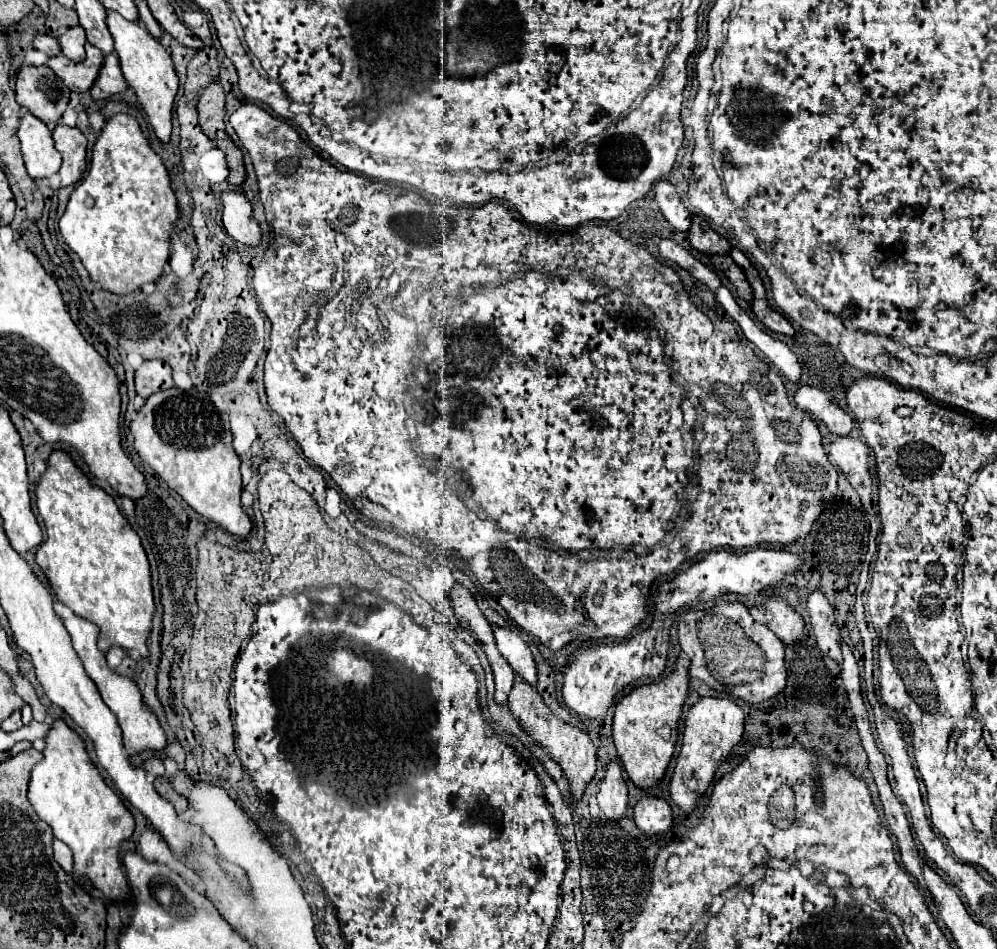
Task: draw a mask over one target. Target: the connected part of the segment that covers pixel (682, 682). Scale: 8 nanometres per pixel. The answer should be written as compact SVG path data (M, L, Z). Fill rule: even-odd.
M680 653L668 677L632 689L628 695L620 697L614 709L614 723L612 723L614 745L628 777L640 789L650 789L664 777L670 757L674 753L676 739L672 737L676 733L680 711L688 695L688 667L690 667L688 655Z

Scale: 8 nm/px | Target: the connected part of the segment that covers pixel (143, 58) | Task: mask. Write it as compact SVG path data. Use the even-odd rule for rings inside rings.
M106 11L106 25L112 33L114 51L120 59L120 67L126 77L126 83L136 91L136 97L142 109L146 111L156 137L162 143L166 143L172 133L172 105L178 93L178 77L174 73L170 55L160 45L160 41L146 31L146 27L140 21L128 21L116 11Z

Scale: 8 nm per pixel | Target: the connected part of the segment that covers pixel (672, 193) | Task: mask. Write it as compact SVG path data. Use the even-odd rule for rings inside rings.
M660 179L656 185L654 185L654 199L662 211L662 215L666 217L666 221L674 227L674 229L680 229L680 231L686 231L690 227L690 211L682 205L680 197L678 197L678 191L674 189L672 183L668 183L666 179Z

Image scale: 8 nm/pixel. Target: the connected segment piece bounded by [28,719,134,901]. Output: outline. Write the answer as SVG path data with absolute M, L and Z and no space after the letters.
M62 719L52 721L44 741L46 749L42 751L42 761L38 761L30 773L30 805L38 817L52 827L54 837L72 849L74 875L86 875L108 901L126 899L128 885L118 855L120 845L128 841L134 831L134 817L104 783L84 749L84 741Z

